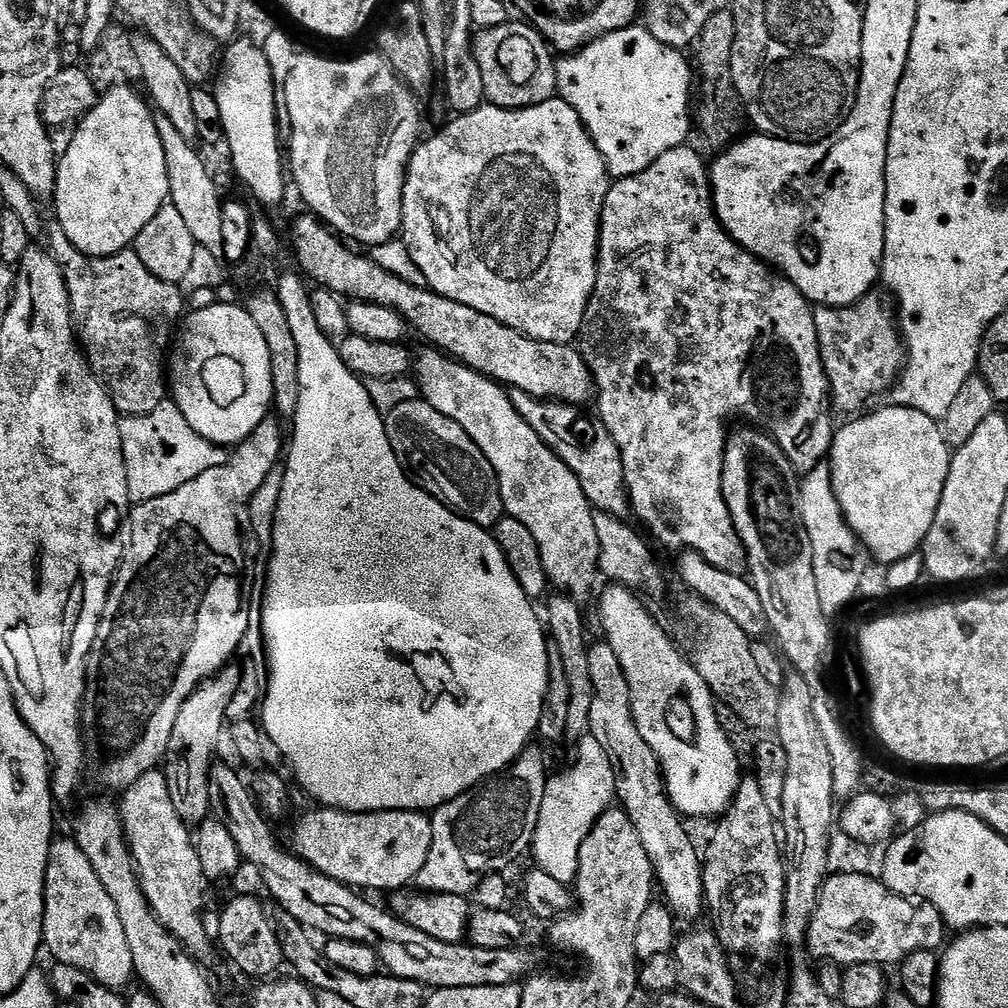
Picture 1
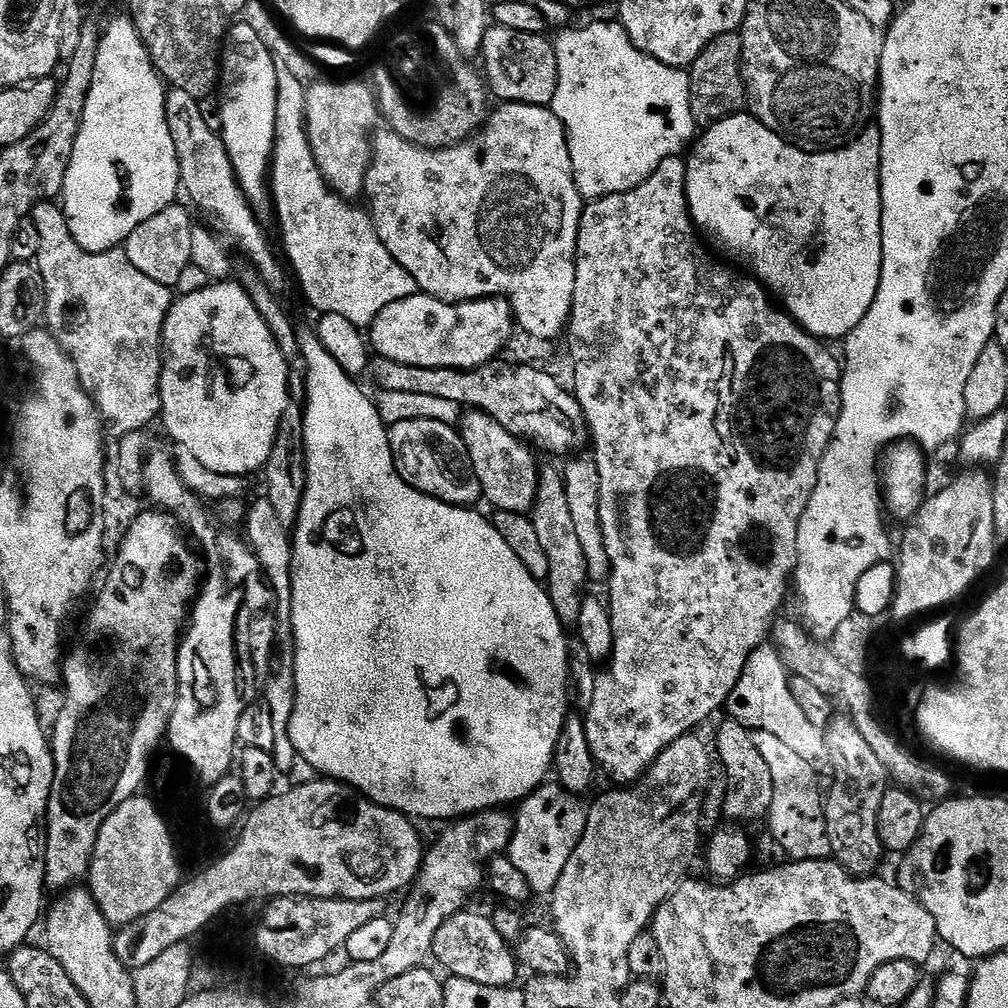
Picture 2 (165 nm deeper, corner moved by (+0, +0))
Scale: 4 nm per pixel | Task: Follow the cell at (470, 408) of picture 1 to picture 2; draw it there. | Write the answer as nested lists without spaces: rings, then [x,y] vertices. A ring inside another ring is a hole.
[[[465,411],[458,423],[458,431],[470,454],[474,474],[478,474],[483,499],[488,499],[493,509],[502,512],[531,513],[540,481],[537,453],[520,437],[510,434],[502,422],[494,422],[494,418],[485,412]]]

